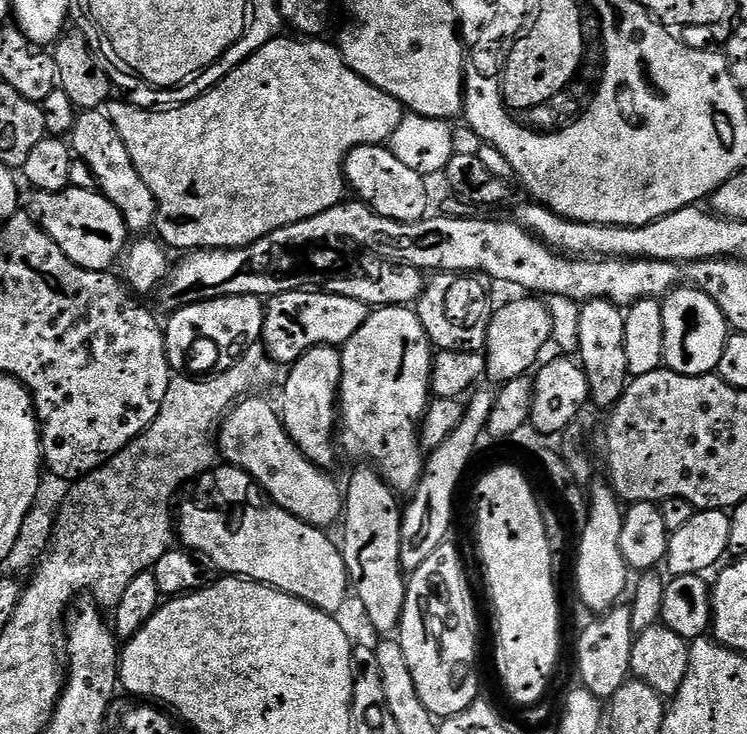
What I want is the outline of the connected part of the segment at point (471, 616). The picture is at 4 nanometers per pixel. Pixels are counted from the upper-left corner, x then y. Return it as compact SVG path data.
M445 542L438 546L438 550L434 550L434 554L430 554L430 558L426 558L426 562L422 562L422 566L418 566L416 572L407 577L406 583L408 593L406 594L406 602L404 603L398 629L402 654L406 654L406 663L410 665L410 675L414 678L414 687L418 689L418 698L422 698L422 706L426 706L426 710L430 710L432 716L447 718L469 708L481 695L480 672L476 669L476 600L472 597L471 586L468 585L468 572L464 569L464 560L460 557L459 550L452 545L452 542Z

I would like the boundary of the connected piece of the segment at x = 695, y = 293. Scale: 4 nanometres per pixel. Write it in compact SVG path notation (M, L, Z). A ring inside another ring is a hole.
M677 286L663 297L664 364L671 372L687 376L715 373L722 362L722 350L730 335L730 325L714 298L695 286Z

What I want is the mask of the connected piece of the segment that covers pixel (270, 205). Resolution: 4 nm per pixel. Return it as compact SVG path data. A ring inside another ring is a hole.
M285 34L277 35L276 39L266 42L266 46L259 48L254 54L250 54L238 67L230 70L216 83L213 88L207 88L200 96L195 96L192 100L186 101L184 104L175 106L164 106L159 110L145 110L137 106L137 104L128 103L127 99L117 98L109 99L106 105L106 115L110 118L110 122L114 122L114 130L118 130L118 134L122 138L122 142L126 142L126 150L130 150L130 158L134 162L134 166L138 170L138 174L142 178L142 182L146 182L146 186L150 186L150 194L154 194L156 199L156 223L155 231L162 237L163 243L169 249L184 248L180 250L207 250L209 248L245 248L254 242L258 242L258 238L266 238L266 234L274 234L274 230L290 226L294 222L302 222L314 218L318 214L322 214L326 210L336 207L345 199L346 181L344 179L344 159L353 148L361 148L363 144L375 144L377 146L388 142L399 124L406 115L406 109L403 104L399 104L390 94L386 94L382 90L378 90L378 86L374 86L370 82L366 82L366 78L362 78L355 70L344 61L344 56L340 53L339 47L335 43L327 44L324 38L296 38L300 40L291 40Z

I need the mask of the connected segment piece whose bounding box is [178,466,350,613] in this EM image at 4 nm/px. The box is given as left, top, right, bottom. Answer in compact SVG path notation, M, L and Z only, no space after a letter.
M213 467L197 476L194 481L196 489L184 501L183 499L179 501L179 543L193 552L201 552L221 573L231 574L236 578L258 580L261 584L269 584L279 592L305 600L324 612L336 612L343 600L350 595L350 581L344 565L344 553L338 547L337 541L335 544L328 537L327 531L294 518L294 514L282 510L272 500L262 498L252 477L246 475L241 468L220 467Z

